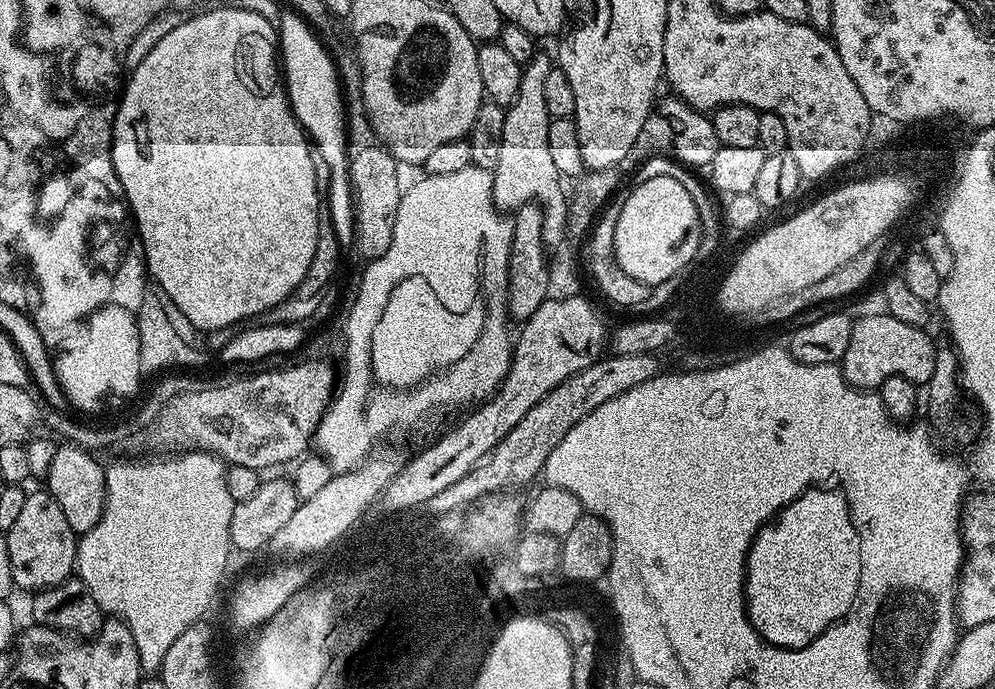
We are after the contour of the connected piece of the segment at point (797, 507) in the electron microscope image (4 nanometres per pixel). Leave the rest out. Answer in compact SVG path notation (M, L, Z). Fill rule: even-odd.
M817 486L798 497L793 504L787 504L785 508L769 523L761 528L748 552L748 565L744 568L744 599L748 605L748 621L754 626L754 630L765 642L776 648L804 648L810 642L817 640L819 636L829 631L831 624L836 624L840 619L847 617L852 611L852 604L858 599L860 590L860 575L862 574L862 558L860 557L860 533L852 524L850 500L847 495L835 492L832 488Z

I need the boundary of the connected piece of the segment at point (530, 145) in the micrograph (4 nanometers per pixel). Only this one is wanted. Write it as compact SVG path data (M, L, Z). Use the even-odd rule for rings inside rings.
M537 54L529 64L523 65L522 82L518 86L518 92L512 104L507 105L505 111L505 125L502 128L502 142L498 164L491 171L492 197L497 208L505 213L512 214L515 213L517 208L529 202L535 201L535 203L539 204L544 212L544 242L548 246L563 242L564 231L567 226L568 208L566 188L564 190L563 186L560 185L562 183L560 171L558 166L554 166L554 162L550 159L550 142L548 138L553 119L546 110L546 93L542 90L542 86L546 82L546 74L550 74L553 66L553 61L548 61L543 54Z

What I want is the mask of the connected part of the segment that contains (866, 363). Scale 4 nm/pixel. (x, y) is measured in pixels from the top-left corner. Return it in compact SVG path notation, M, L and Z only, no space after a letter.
M883 311L857 319L852 325L850 346L842 361L846 382L857 390L879 390L886 378L901 376L917 386L927 385L934 374L938 346L925 329L906 326Z

